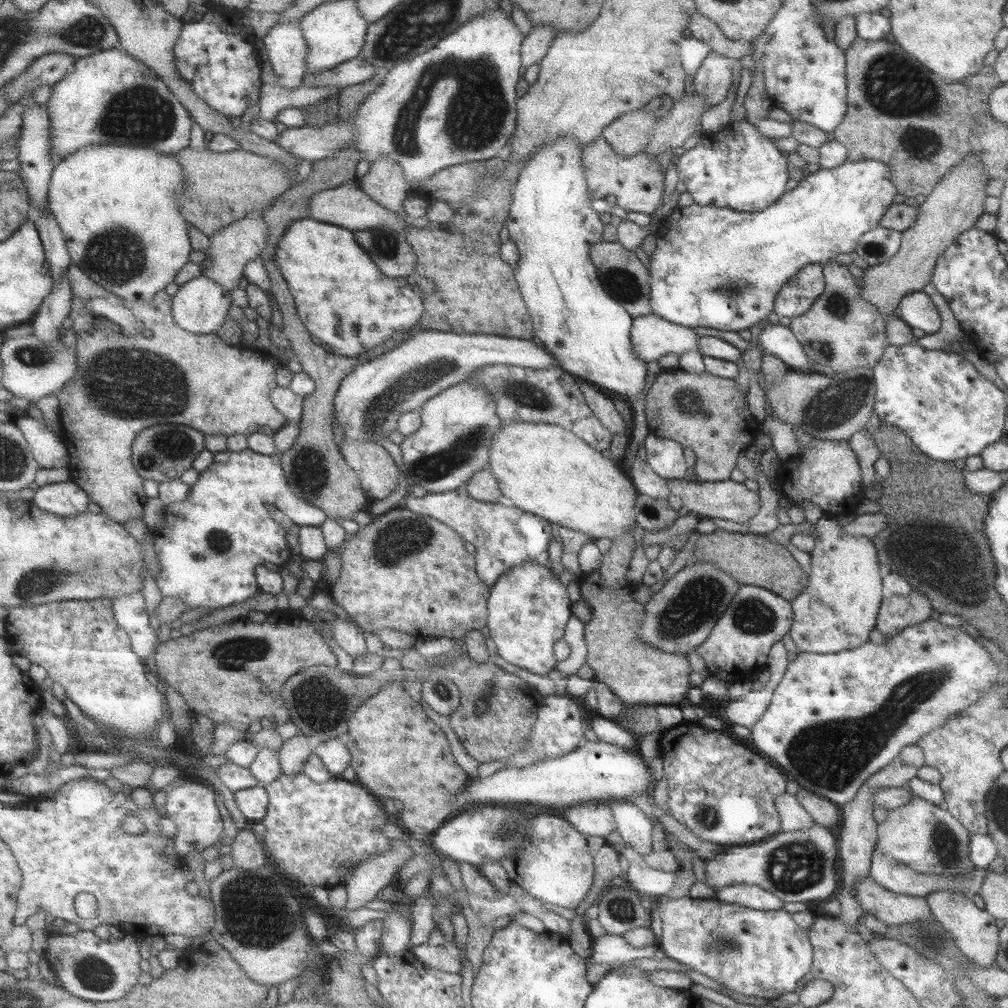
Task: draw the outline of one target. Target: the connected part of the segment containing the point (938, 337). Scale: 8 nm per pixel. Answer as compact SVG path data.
M929 282L921 289L923 293L929 296L929 299L933 302L935 309L938 310L941 325L939 331L935 333L925 334L923 338L917 339L915 344L926 349L939 350L950 346L951 343L957 342L963 344L966 339L963 330L959 327L957 319L951 312L949 305L945 302L945 299L933 286L933 283Z

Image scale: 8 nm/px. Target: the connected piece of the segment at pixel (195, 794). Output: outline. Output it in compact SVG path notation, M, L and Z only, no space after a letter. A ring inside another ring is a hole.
M191 781L168 790L166 793L166 815L179 826L175 844L183 856L193 850L201 852L205 848L213 846L219 838L226 835L223 815L221 815L219 804L217 804L217 792L211 786Z

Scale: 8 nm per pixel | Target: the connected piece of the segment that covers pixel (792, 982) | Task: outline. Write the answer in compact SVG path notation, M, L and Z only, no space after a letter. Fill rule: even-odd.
M688 894L680 897L670 897L669 895L660 896L653 902L652 909L656 910L657 916L661 919L662 933L661 939L657 944L657 948L663 951L665 957L671 958L671 960L675 960L677 962L682 962L691 970L700 972L701 974L708 976L710 979L716 980L718 983L721 983L733 992L738 992L739 994L743 994L745 996L766 998L768 1000L777 999L785 992L794 992L793 990L795 990L797 982L810 972L812 965L812 946L810 945L808 936L806 935L806 932L792 919L791 913L787 913L784 909L774 911L757 911L737 904L725 904L724 902L719 902L714 898L691 898Z

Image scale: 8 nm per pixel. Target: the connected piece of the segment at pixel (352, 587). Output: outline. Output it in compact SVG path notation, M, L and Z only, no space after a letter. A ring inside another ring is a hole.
M405 506L391 508L385 512L378 511L378 516L367 526L361 527L349 542L345 544L341 557L342 571L339 580L332 587L331 598L333 602L349 614L350 618L362 630L377 634L377 632L384 630L384 628L392 628L393 630L413 634L413 636L418 636L420 639L446 636L454 640L464 638L470 630L479 629L486 631L489 616L488 600L490 599L492 587L485 584L478 575L476 553L471 554L465 548L464 538L447 523L441 522L432 516L421 516L419 513L405 508Z

